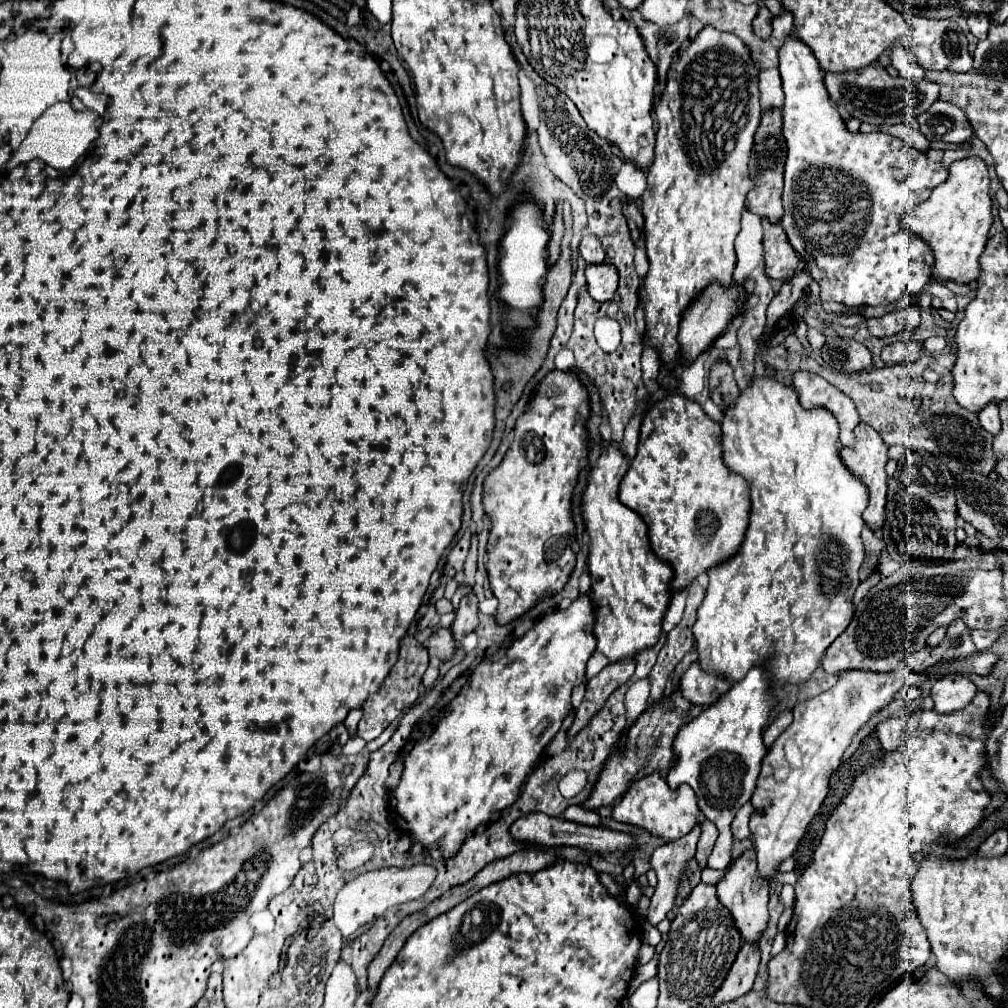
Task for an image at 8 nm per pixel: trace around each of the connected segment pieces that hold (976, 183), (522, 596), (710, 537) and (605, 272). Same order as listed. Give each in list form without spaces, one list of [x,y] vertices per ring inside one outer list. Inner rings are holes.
[[[981,157],[959,159],[951,163],[947,181],[939,185],[927,201],[905,215],[903,227],[917,233],[921,239],[925,239],[925,243],[931,245],[935,253],[933,275],[939,279],[939,283],[943,283],[945,279],[969,283],[979,277],[979,257],[985,251],[989,229],[993,223],[993,201],[989,195],[989,187],[991,179]]]
[[[557,369],[545,375],[539,389],[545,395],[531,399],[527,411],[515,423],[515,439],[505,453],[505,459],[483,481],[483,507],[493,521],[487,543],[487,571],[491,591],[499,599],[495,617],[501,625],[521,617],[543,597],[561,591],[575,567],[575,553],[571,549],[575,543],[571,499],[579,473],[589,465],[589,393],[575,373]],[[547,387],[557,387],[557,397],[547,397]]]
[[[679,393],[663,397],[645,413],[639,433],[639,451],[621,481],[619,499],[643,517],[655,555],[673,567],[673,591],[687,587],[701,571],[707,571],[719,561],[735,555],[743,541],[751,507],[747,481],[725,467],[721,459],[719,423],[711,421],[697,401],[691,401]]]
[[[609,263],[587,265],[585,277],[587,277],[589,295],[595,301],[609,301],[609,299],[613,299],[613,295],[617,291],[617,283],[619,283],[617,267],[609,265]]]

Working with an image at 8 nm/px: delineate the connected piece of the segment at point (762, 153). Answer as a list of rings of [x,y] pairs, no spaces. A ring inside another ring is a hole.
[[[781,107],[763,111],[761,125],[755,133],[755,143],[751,151],[749,171],[755,181],[755,187],[749,191],[749,211],[767,217],[771,223],[777,223],[783,215],[783,203],[781,203],[781,191],[783,191],[783,169],[785,169],[785,137],[783,137],[783,117]]]

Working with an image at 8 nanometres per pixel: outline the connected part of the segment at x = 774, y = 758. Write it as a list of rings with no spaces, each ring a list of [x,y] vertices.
[[[905,663],[891,673],[847,671],[839,677],[833,689],[793,707],[793,723],[767,751],[755,793],[751,797],[755,811],[751,815],[749,829],[755,841],[759,873],[765,881],[773,881],[779,863],[791,857],[803,839],[807,825],[827,797],[829,777],[839,767],[841,755],[851,737],[873,713],[885,707],[899,689],[919,685],[923,679],[925,673],[915,673]]]

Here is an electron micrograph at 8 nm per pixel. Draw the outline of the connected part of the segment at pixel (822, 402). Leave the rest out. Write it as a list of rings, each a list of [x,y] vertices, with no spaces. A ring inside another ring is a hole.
[[[797,371],[793,375],[793,385],[795,385],[795,389],[799,393],[799,401],[805,409],[825,407],[837,417],[839,427],[841,427],[841,435],[839,435],[841,445],[855,443],[853,429],[859,423],[859,413],[855,409],[855,403],[847,395],[843,395],[827,379],[819,377],[817,373],[809,373],[809,371]],[[801,391],[803,391],[803,399],[801,399]]]

